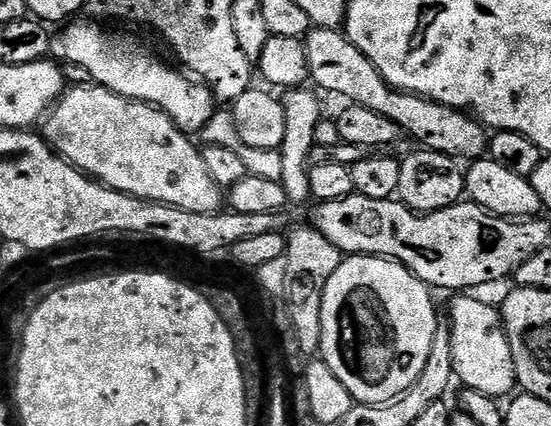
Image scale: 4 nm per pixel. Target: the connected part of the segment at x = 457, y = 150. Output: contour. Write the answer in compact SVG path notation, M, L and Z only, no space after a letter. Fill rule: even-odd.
M313 28L303 38L303 42L308 60L308 76L317 90L337 93L338 96L345 97L345 102L370 107L370 111L378 111L378 115L394 119L401 131L407 136L409 133L414 140L421 141L425 150L444 153L447 157L457 159L480 159L485 156L490 133L481 122L467 112L439 105L438 102L416 93L403 93L400 89L392 88L382 79L374 63L370 63L370 59L366 59L366 55L362 55L362 51L358 51L358 47L354 47L354 43L350 43L340 29Z

